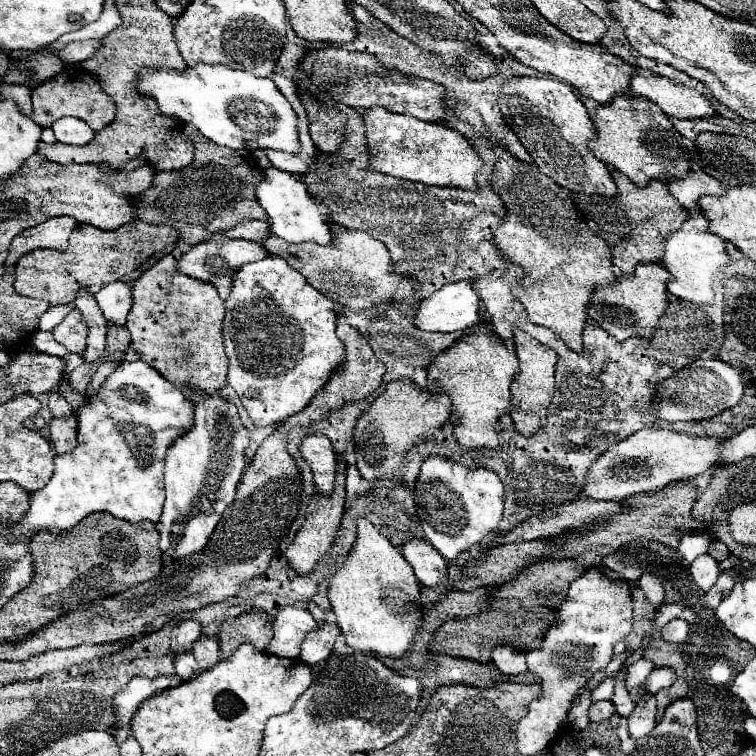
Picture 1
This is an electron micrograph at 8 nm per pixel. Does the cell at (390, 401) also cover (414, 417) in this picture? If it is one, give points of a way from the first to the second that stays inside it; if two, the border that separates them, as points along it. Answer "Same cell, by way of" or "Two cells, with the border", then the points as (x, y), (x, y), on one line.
Same cell, by way of (402, 411)

